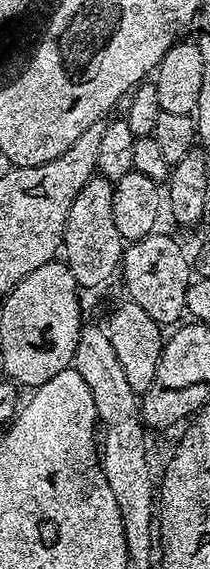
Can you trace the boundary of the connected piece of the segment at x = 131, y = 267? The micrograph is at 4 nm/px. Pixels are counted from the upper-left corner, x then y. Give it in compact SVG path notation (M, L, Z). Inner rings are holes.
M156 231L142 241L126 246L121 266L121 281L127 284L130 300L149 319L159 326L175 327L184 320L187 313L187 292L193 284L193 265L187 262L183 249L171 237L166 237L162 231Z

